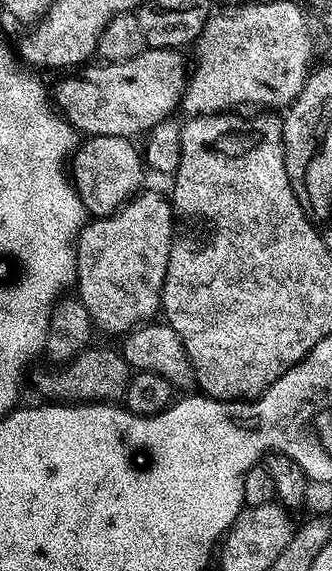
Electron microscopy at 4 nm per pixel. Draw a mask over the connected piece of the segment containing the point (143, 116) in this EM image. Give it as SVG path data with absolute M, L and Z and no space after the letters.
M147 47L145 51L140 52L136 57L125 59L119 63L109 61L98 61L93 65L86 65L81 68L80 73L70 73L67 79L62 79L55 85L54 91L52 87L52 99L56 104L57 110L60 112L63 119L74 128L75 132L81 133L83 136L89 137L92 135L107 135L108 137L142 137L153 129L156 125L167 122L171 118L170 115L175 110L179 110L182 102L182 95L186 92L186 81L188 78L188 63L182 60L183 52L173 47Z

